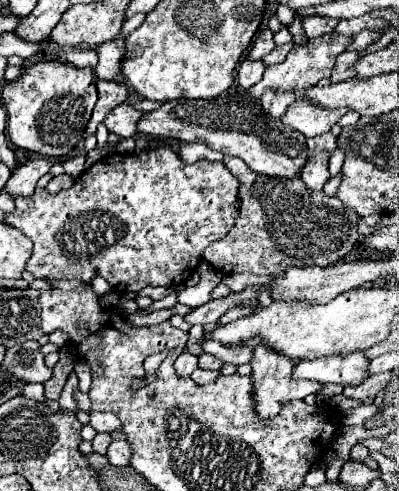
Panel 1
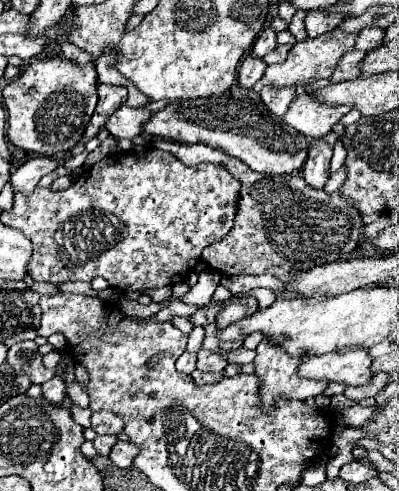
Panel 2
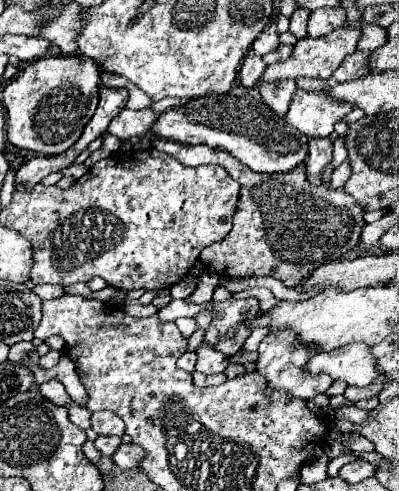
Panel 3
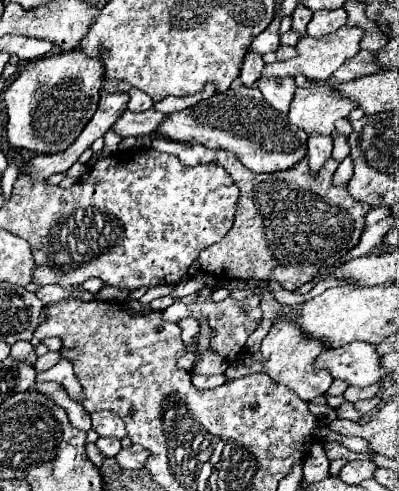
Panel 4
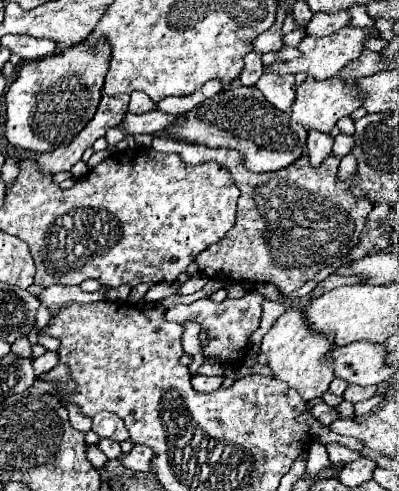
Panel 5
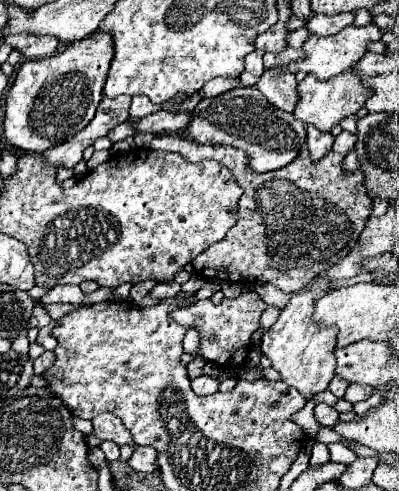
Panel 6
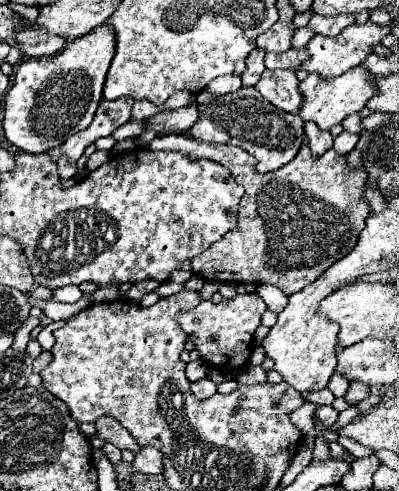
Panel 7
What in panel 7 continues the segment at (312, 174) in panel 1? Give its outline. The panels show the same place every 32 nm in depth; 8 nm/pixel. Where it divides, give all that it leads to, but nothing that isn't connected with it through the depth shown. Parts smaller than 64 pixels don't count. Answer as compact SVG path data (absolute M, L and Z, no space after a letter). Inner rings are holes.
M306 122L304 124L304 130L306 130L306 138L308 138L308 148L312 150L312 156L322 156L324 152L328 152L332 148L332 142L334 142L334 136L330 132L324 132L320 130L316 124L312 122Z

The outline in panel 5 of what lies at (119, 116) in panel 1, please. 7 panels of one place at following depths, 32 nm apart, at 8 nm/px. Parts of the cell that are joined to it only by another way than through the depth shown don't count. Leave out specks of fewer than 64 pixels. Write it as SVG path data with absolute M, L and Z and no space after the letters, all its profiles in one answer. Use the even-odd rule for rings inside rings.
M150 110L144 114L128 112L118 126L124 128L124 132L128 136L138 136L138 134L156 134L156 132L164 130L168 124L172 124L172 120L174 120L174 116L164 114L160 110Z

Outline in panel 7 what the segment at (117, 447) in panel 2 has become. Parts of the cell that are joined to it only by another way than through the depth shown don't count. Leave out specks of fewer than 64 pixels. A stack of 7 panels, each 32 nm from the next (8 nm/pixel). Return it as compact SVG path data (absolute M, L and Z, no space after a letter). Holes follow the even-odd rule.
M142 446L134 454L132 466L144 474L162 474L162 452L152 446Z

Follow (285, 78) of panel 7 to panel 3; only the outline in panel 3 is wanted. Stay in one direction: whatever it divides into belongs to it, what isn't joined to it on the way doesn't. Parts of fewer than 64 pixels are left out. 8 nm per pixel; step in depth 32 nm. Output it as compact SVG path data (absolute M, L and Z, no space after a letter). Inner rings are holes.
M292 80L282 82L282 84L262 84L260 94L262 100L272 108L278 116L284 116L288 112L288 106L292 102L292 96L296 92L296 84Z

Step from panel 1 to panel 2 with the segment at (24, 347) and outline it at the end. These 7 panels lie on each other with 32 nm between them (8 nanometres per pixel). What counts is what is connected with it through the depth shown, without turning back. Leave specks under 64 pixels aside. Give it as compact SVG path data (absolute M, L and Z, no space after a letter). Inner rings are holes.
M20 342L12 346L8 350L6 364L16 368L16 372L28 372L28 378L36 384L44 384L54 376L54 372L42 364L42 354L38 352L36 342Z

